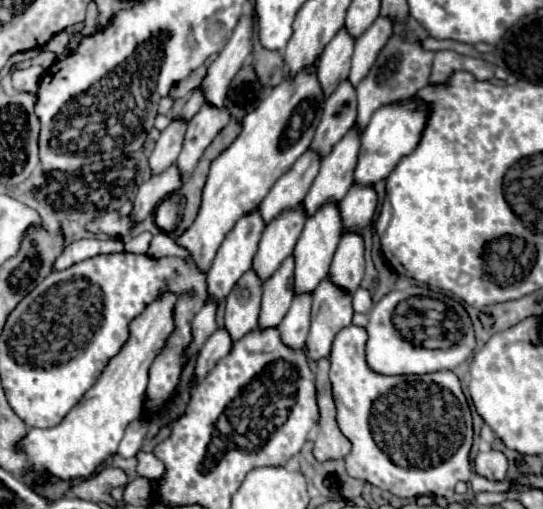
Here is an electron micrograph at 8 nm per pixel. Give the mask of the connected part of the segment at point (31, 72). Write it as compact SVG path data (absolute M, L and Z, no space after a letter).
M30 67L26 71L20 73L20 77L16 79L16 89L18 91L36 91L40 81L40 69L38 67Z

